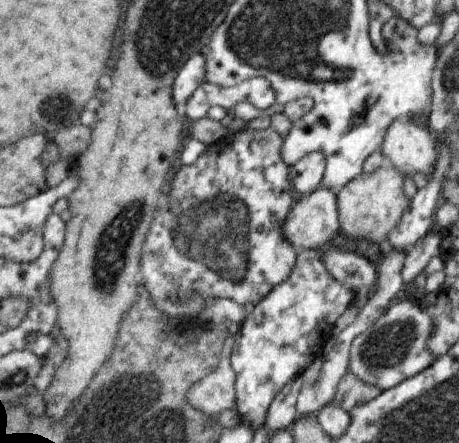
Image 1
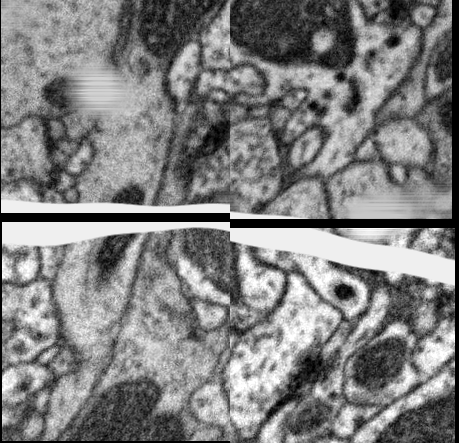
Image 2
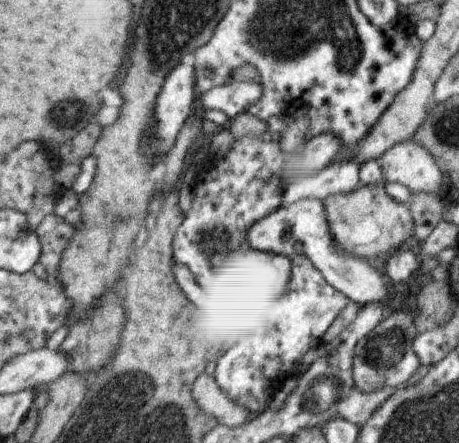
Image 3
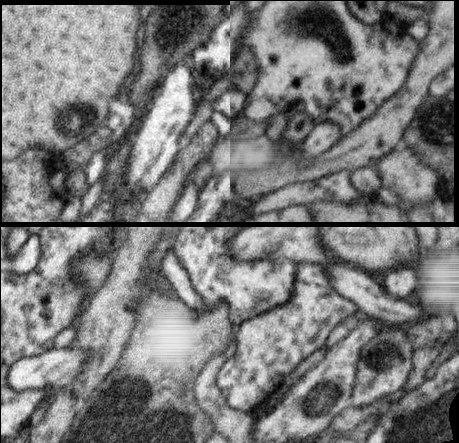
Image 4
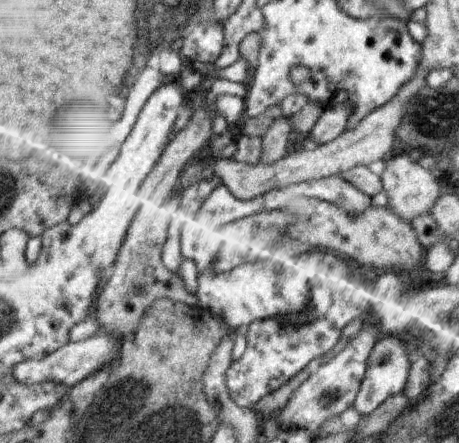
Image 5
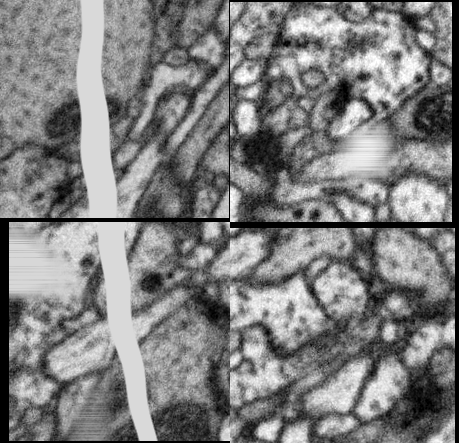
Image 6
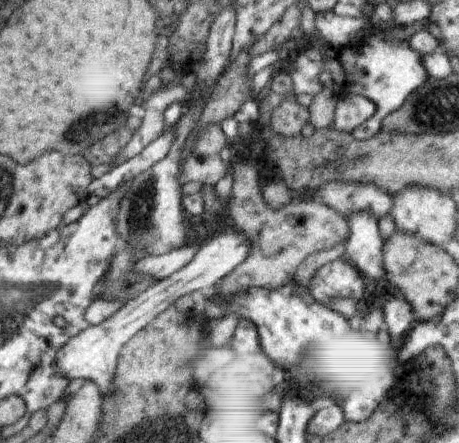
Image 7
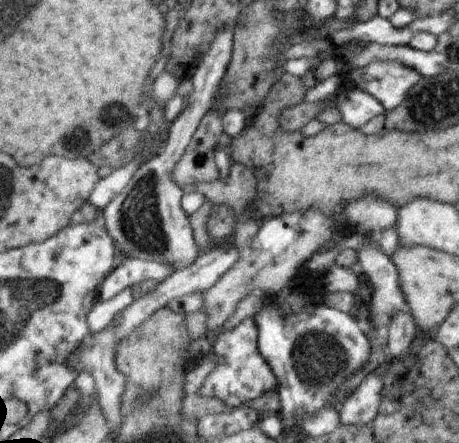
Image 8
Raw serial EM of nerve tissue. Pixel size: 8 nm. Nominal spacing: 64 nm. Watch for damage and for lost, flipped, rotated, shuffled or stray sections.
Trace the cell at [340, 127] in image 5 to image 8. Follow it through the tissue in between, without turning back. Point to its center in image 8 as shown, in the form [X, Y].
[357, 107]

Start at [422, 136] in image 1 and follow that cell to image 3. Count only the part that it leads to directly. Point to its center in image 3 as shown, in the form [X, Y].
[409, 164]

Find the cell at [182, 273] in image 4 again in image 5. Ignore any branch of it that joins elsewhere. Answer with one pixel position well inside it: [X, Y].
[172, 256]

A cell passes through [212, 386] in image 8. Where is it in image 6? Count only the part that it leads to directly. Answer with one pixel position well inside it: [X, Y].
[341, 291]

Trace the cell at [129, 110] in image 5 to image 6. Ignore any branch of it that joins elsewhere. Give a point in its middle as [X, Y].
[163, 78]

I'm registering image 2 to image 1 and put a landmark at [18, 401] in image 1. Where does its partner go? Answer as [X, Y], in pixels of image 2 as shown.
[17, 412]

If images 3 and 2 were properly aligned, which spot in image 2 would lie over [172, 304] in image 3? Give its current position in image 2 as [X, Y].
[171, 313]

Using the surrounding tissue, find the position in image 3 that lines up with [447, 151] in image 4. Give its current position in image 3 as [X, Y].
[452, 150]

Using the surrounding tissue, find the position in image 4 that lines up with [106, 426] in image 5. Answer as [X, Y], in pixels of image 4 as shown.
[101, 428]

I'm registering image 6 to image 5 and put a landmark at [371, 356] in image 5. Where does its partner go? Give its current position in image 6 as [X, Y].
[374, 358]

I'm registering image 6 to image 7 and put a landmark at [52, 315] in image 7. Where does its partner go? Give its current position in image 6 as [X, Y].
[51, 314]

